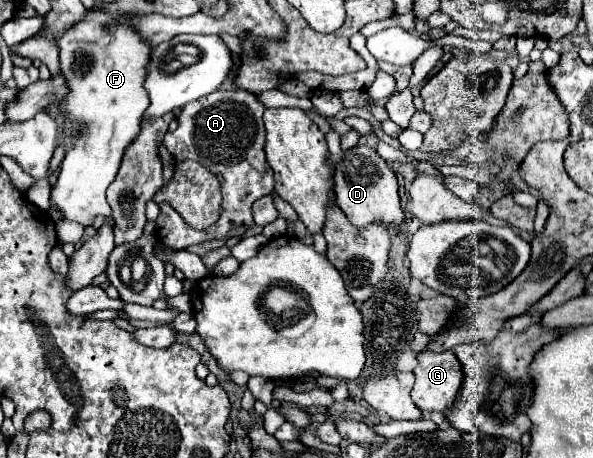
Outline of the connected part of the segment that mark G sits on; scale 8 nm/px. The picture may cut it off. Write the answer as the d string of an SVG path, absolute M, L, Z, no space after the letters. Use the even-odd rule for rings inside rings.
M425 350L417 356L417 360L417 380L411 390L415 406L421 408L423 416L431 412L447 414L457 402L459 388L463 386L463 372L457 356L453 352L433 354Z

